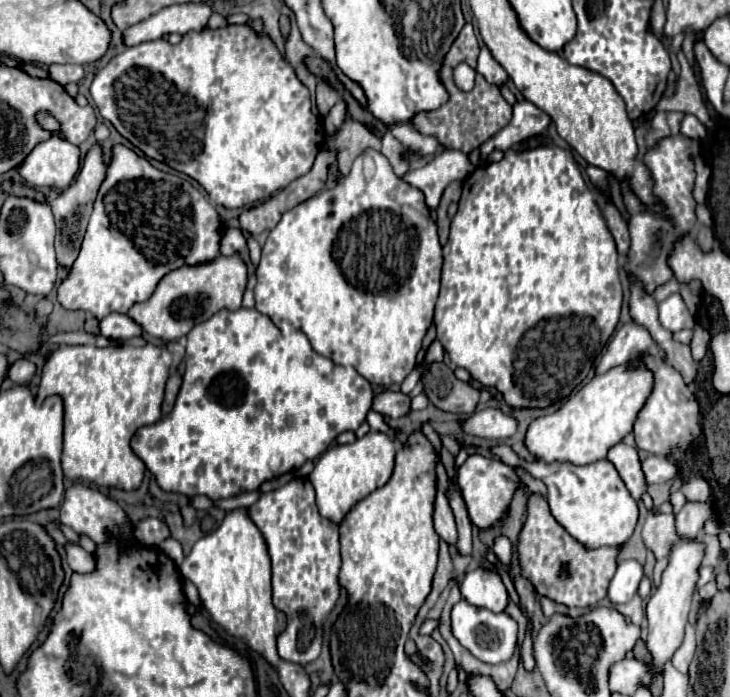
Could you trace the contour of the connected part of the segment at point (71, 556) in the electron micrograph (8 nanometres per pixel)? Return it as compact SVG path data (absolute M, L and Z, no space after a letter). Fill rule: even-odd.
M67 543L63 549L65 549L67 563L69 563L69 567L71 567L73 571L87 573L87 571L93 571L93 569L95 569L93 555L87 553L83 547L79 547L77 543Z

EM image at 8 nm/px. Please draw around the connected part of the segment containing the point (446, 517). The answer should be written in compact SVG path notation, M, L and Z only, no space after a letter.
M443 491L437 493L433 521L435 521L435 531L437 531L437 535L439 535L447 545L457 545L457 525L455 525L451 507L449 507L447 497L445 497Z

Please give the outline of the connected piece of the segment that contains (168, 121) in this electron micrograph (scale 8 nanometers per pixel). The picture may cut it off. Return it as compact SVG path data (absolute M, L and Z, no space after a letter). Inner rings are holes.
M227 25L221 29L201 29L201 31L189 31L187 35L183 35L183 39L177 45L167 43L165 39L157 39L151 43L141 43L135 47L129 47L127 51L115 55L93 79L91 83L91 97L101 113L103 119L111 121L111 125L127 139L131 141L137 149L141 149L147 157L157 159L165 165L169 165L175 171L181 171L185 175L189 175L191 179L195 179L207 193L209 199L217 205L223 205L227 209L239 209L245 205L251 205L255 201L263 201L269 199L275 191L287 187L291 181L303 177L305 173L309 173L321 145L323 145L323 125L319 121L317 115L311 113L311 101L309 101L309 89L297 79L295 69L291 67L291 63L287 61L287 57L283 53L279 53L279 49L275 47L275 43L271 41L269 35L257 35L253 31L253 27L245 25ZM109 79L115 81L117 85L117 93L115 95L101 95L101 85L109 83Z

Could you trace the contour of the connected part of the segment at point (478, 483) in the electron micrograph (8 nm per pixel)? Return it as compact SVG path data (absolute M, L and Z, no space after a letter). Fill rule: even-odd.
M477 453L469 455L469 459L457 471L457 481L459 481L459 487L461 487L463 499L467 503L471 523L475 527L479 527L481 531L491 529L497 521L507 517L513 495L521 487L521 479L519 479L519 475L515 473L513 467L505 465L503 461L499 461L495 457L483 457L483 455L477 455Z

